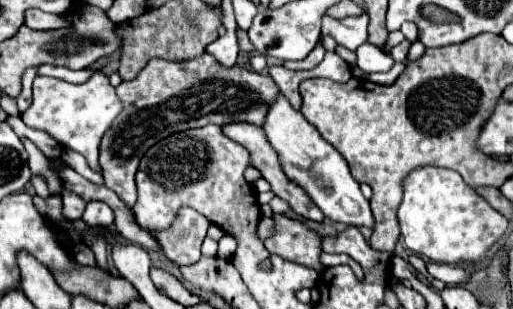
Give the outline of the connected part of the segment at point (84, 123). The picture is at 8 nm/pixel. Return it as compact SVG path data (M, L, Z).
M95 70L91 78L83 84L71 84L59 78L37 76L33 82L33 104L21 114L21 120L35 130L47 132L63 148L79 152L93 172L103 174L99 166L101 138L111 128L113 120L121 114L121 110L123 102L119 100L115 86L111 86L109 76L103 70Z

